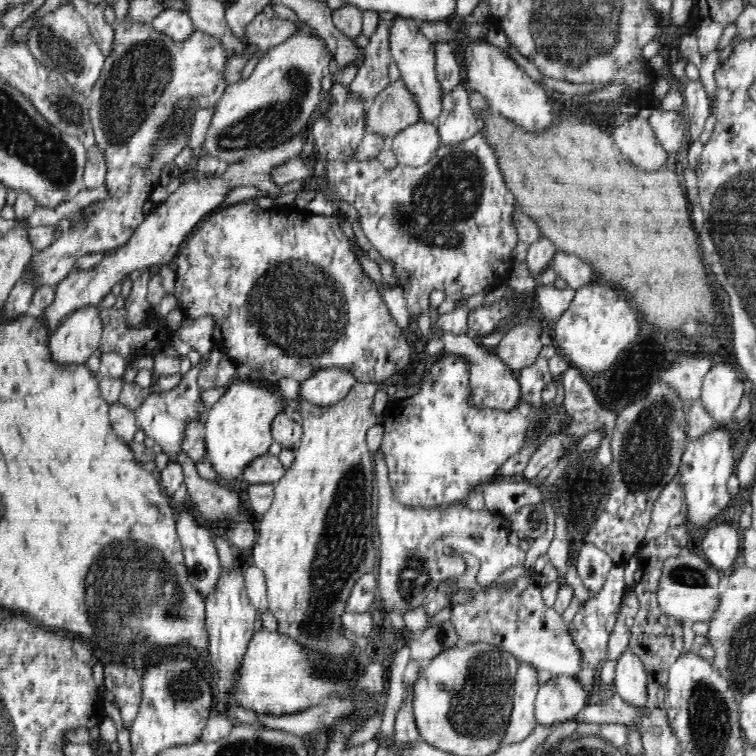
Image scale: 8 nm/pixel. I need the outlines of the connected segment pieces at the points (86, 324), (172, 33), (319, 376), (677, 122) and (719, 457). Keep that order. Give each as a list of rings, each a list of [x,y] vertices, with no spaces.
[[[98,306],[80,308],[49,335],[49,351],[55,366],[85,364],[94,350],[100,348],[104,322]]]
[[[170,8],[164,12],[158,12],[154,20],[150,22],[157,32],[170,37],[172,41],[182,43],[195,32],[195,24],[188,12],[182,12]]]
[[[327,368],[316,372],[300,386],[300,401],[308,401],[317,406],[330,407],[343,400],[357,384],[349,369]]]
[[[656,106],[647,119],[657,136],[658,142],[668,151],[674,153],[684,140],[686,120],[682,112],[662,110]]]
[[[725,428],[710,430],[700,439],[690,439],[679,466],[678,480],[685,492],[685,502],[688,506],[688,518],[694,526],[712,526],[720,518],[720,510],[724,510],[730,502],[728,480],[734,474],[734,454],[732,446],[734,438]]]

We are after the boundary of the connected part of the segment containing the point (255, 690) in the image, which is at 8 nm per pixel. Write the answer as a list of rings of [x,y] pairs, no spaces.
[[[262,627],[261,630],[254,631],[243,660],[239,662],[240,676],[234,698],[240,707],[268,715],[292,714],[316,706],[326,697],[343,698],[349,690],[349,680],[342,679],[334,684],[331,680],[314,676],[313,664],[317,661],[318,657],[310,656],[310,652],[299,646],[294,639]]]

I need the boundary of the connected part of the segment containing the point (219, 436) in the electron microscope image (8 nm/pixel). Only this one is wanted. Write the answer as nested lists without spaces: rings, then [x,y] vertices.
[[[236,377],[228,389],[222,389],[212,400],[210,410],[204,419],[204,435],[208,462],[214,466],[220,478],[228,482],[238,480],[253,460],[269,452],[269,447],[273,443],[272,420],[283,410],[281,395],[282,392],[272,392],[260,388],[256,382],[249,379]]]

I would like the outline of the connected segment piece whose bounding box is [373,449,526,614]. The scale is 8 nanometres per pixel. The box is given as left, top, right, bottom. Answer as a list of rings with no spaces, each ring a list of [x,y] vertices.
[[[379,449],[373,458],[376,484],[376,524],[380,537],[380,566],[378,590],[384,612],[406,614],[424,604],[428,594],[433,594],[448,578],[457,578],[456,562],[444,554],[446,547],[474,554],[481,562],[480,584],[490,584],[506,568],[522,566],[526,553],[508,541],[511,526],[508,519],[488,508],[471,510],[466,504],[450,506],[445,510],[414,509],[399,503],[390,488],[389,470],[384,454]]]

